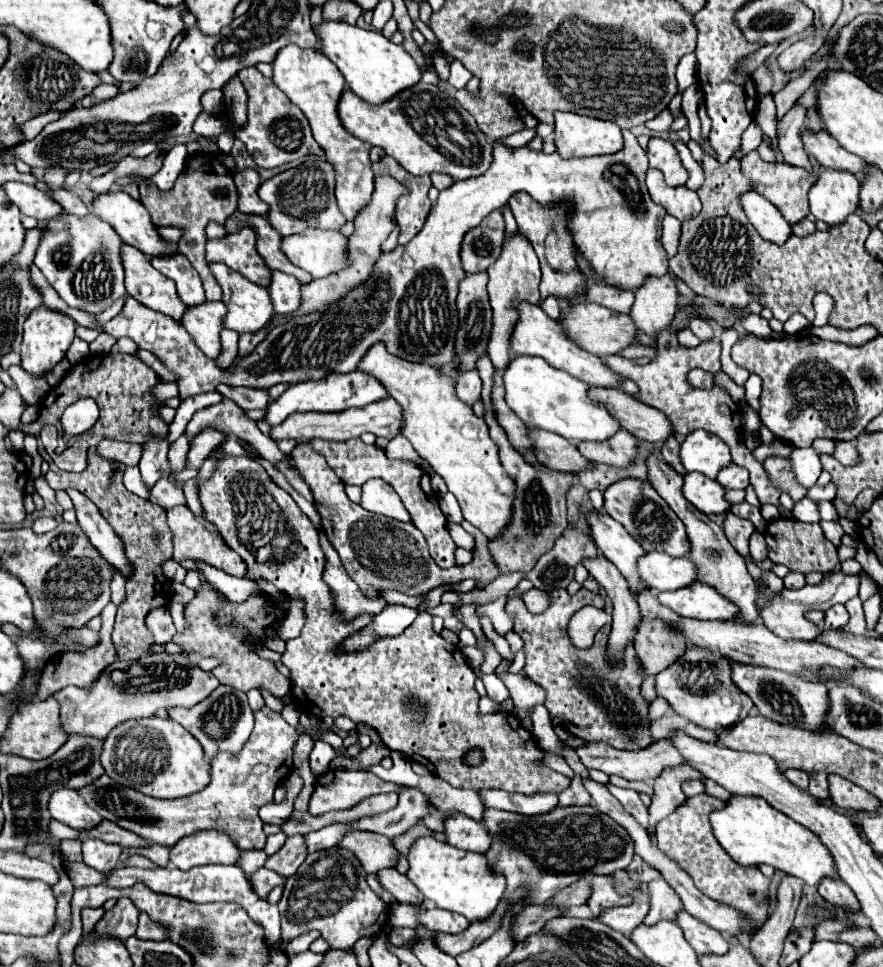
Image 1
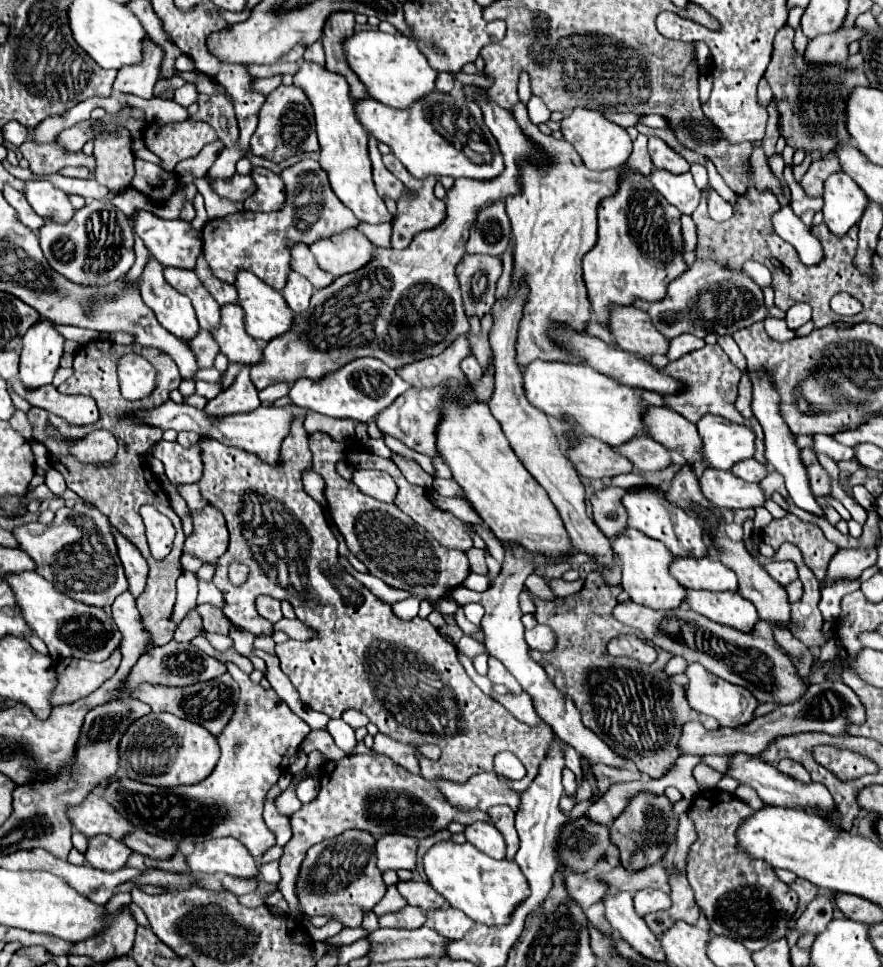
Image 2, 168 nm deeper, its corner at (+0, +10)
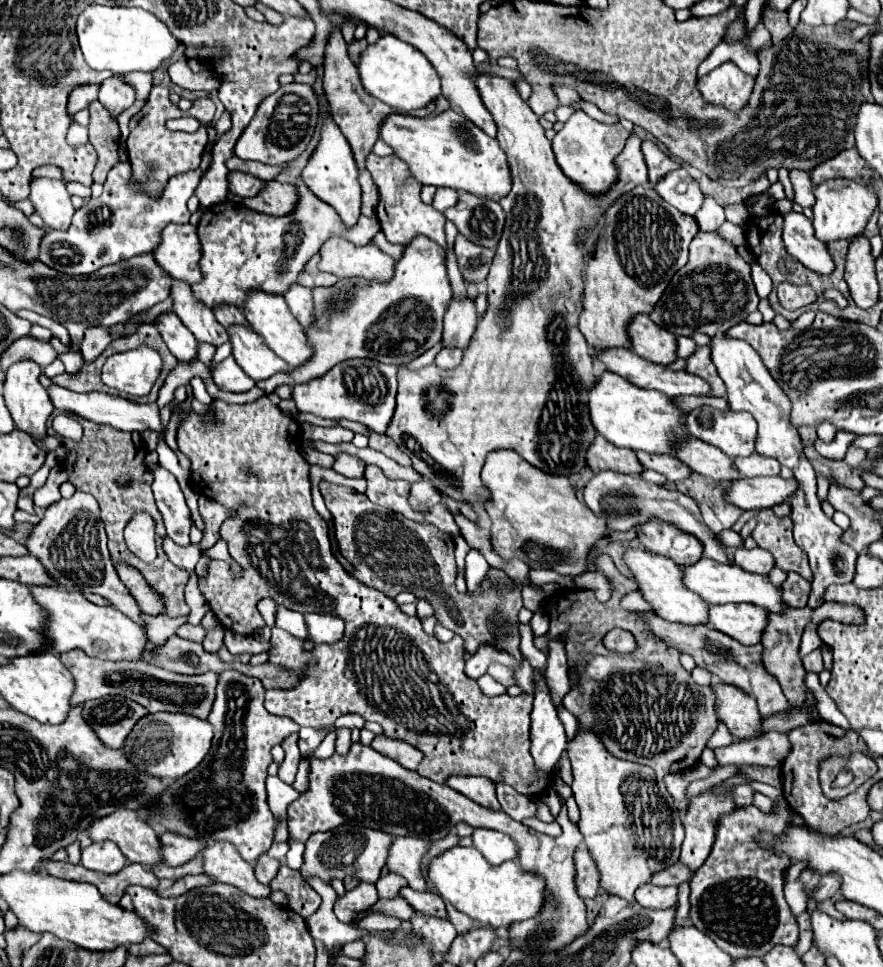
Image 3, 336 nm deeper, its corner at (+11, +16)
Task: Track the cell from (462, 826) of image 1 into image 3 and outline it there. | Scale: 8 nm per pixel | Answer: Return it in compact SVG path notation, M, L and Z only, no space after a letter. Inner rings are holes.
M476 828L472 834L472 840L474 840L474 846L484 854L484 858L494 866L518 858L516 842L496 830Z

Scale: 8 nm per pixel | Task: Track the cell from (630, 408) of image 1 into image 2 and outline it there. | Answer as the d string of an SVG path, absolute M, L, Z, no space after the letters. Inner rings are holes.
M647 406L647 434L665 448L681 452L689 464L701 460L701 438L695 424L665 406Z

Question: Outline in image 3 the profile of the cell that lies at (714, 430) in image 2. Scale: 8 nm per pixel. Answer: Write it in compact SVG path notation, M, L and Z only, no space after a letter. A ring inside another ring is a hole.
M702 406L688 414L686 430L692 438L720 448L730 458L754 454L756 420L748 412L720 412Z

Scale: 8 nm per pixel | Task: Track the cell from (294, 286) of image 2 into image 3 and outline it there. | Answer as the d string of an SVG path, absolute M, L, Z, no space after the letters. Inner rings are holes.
M294 284L286 294L286 304L290 306L292 314L296 316L296 320L304 326L304 328L310 328L310 324L316 320L314 318L314 302L312 302L312 290L300 286L300 284Z

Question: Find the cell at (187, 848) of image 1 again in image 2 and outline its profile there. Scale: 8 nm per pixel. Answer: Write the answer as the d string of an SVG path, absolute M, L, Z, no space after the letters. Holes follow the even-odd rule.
M211 838L207 842L197 842L193 854L187 858L187 866L193 874L233 874L237 878L257 876L257 864L247 848L237 838Z

